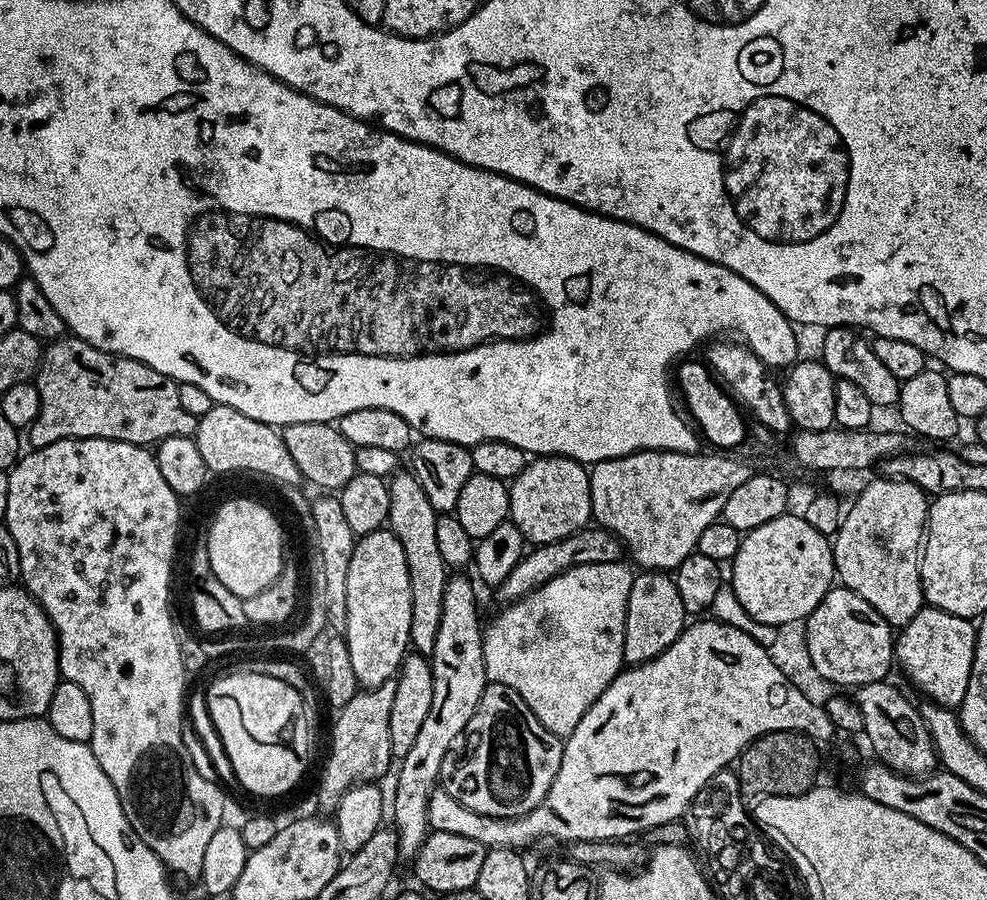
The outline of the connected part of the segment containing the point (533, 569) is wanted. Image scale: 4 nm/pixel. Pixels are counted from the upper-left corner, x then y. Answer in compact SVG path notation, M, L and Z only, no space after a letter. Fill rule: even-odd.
M585 526L564 540L542 544L525 551L518 566L514 566L514 570L510 570L510 574L506 574L506 578L498 586L498 592L504 602L520 600L566 570L591 564L614 564L625 555L625 552L624 545L613 532L607 532L599 526Z

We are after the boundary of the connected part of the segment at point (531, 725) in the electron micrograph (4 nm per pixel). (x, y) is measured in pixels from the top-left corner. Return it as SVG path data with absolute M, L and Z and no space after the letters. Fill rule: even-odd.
M490 682L484 687L484 693L478 702L478 710L474 714L474 718L470 718L470 722L466 722L466 730L462 730L462 734L458 734L458 738L454 738L450 750L446 750L446 758L442 762L439 783L450 794L450 798L462 802L462 806L466 806L483 816L525 816L530 810L534 810L539 806L542 798L546 798L546 794L558 774L558 766L562 766L563 753L564 740L550 730L546 730L546 726L542 726L542 722L538 722L538 718L534 718L530 706L526 706L526 702L522 702L522 698L518 698L518 694L514 694L514 690L510 690L510 686Z

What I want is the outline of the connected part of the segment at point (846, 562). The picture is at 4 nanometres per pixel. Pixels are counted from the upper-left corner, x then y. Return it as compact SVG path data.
M875 478L856 496L852 509L847 509L841 519L840 529L836 531L832 544L832 557L836 563L836 576L843 587L849 588L854 594L866 598L882 618L891 624L893 629L899 630L909 624L925 607L924 587L920 584L920 558L922 545L926 535L928 523L928 505L930 497L914 482L905 480L890 480Z

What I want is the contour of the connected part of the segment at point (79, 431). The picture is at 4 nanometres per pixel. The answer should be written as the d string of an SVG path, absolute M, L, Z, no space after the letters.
M71 334L65 335L63 338L51 341L43 349L40 357L40 367L37 368L34 377L34 383L38 390L40 398L40 409L38 410L38 418L34 418L34 422L26 430L26 440L28 440L33 449L45 448L59 440L81 440L82 438L106 438L107 440L117 440L118 442L130 442L131 444L143 444L145 446L155 446L166 438L174 438L175 436L191 436L196 435L197 416L189 414L182 406L182 401L178 398L178 390L180 384L170 379L166 374L158 374L158 370L154 370L150 366L146 366L137 360L131 360L125 356L115 356L113 352L103 352L94 346L90 346L84 340L79 340L77 336Z

